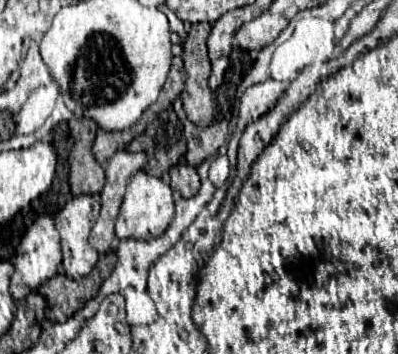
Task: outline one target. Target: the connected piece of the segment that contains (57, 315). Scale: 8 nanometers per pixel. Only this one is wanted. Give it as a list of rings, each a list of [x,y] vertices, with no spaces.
[[[54,275],[38,292],[46,300],[45,317],[62,323],[72,317],[92,295],[92,289],[82,281],[72,281],[66,275]]]

